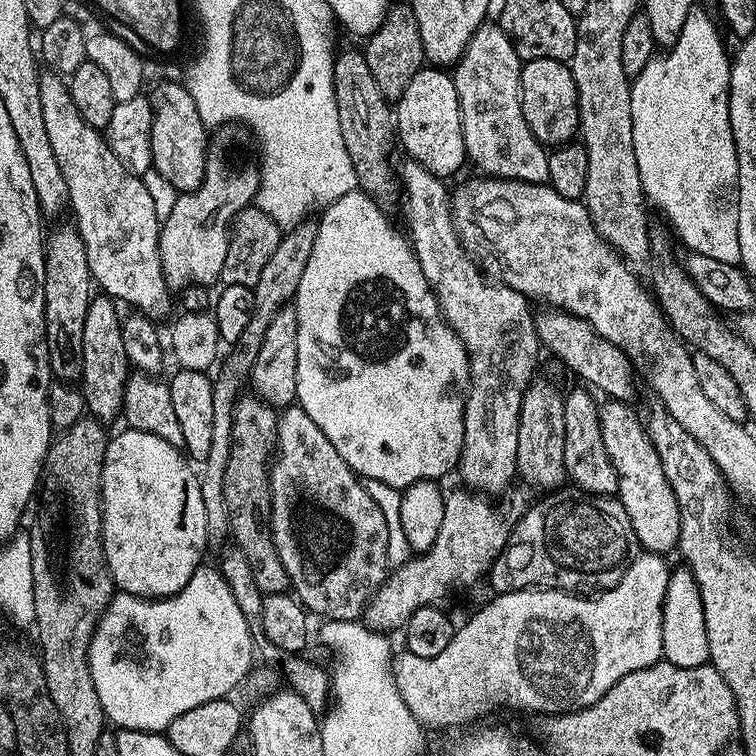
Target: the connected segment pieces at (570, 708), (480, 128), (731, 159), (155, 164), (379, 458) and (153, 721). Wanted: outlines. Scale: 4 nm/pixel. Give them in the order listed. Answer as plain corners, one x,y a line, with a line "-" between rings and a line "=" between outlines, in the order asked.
644,552
636,557
626,570
624,576
619,577
616,587
606,588
595,593
593,600
587,600
576,592
561,592
558,588
527,588
526,590
514,590
513,592
501,592
493,595
489,604
484,604
464,625
457,627
450,638
450,646
442,650
442,654
434,654
434,658
418,658
418,654
410,654
407,650
401,651
392,661
392,677
398,686
398,694
402,694
402,702
414,714
414,718
422,726
432,728
452,728
455,724
464,724
478,716
496,708
499,704
509,704
512,708
525,708
528,712
540,712
539,714
559,714
562,712
577,712
602,698
618,678
626,678
634,670
642,670
646,666
654,666
661,663
663,657
662,624
663,602
667,592
670,565
663,555
654,552
=
485,22
470,38
462,58
454,65
454,79
460,103
460,121
464,135
464,151
467,159
481,168
481,173
501,180
524,180
527,184
548,184
550,162
545,145
534,138
526,118
522,114
520,101
520,70
522,61
514,50
508,35
501,30
499,23
=
700,6
693,7
678,42
665,56
653,56
631,81
634,158
638,158
645,197
664,211
685,249
739,265
736,205
724,200
724,191
735,185
738,170
728,109
732,65
730,52
720,41
721,29
713,20
=
164,80
160,89
150,96
152,105
152,168
174,186
177,193
192,192
202,182
206,170
206,150
208,149
209,129
198,114
198,106
194,106
194,98
190,98
187,87
175,84
172,80
=
359,190
346,194
342,198
338,198
333,204
327,205
323,209
324,217
319,218
317,223
317,238
314,240
314,248
310,250
310,260
306,263
306,270
302,273
302,280
298,284
297,292
294,299
294,307
296,317
298,318
298,390
296,391
296,399
298,406
302,410
306,410
306,414
310,414
310,418
314,418
314,426
318,426
318,430
322,430
322,434
326,434
326,438
330,438
330,443
334,445
334,450
338,450
338,454
342,454
345,462
351,466
357,477
364,480
377,480
378,482
386,482
386,486
403,490
410,487
414,482
419,480
435,480
439,481
440,476
444,476
448,471
455,469
460,463
460,451
462,450
462,434
464,433
464,398
468,390
468,352
464,349
463,342
458,338
458,334
444,321
444,315
440,313
440,307
436,301
436,296
432,292
430,282
426,282
426,274
422,274
422,266
418,262
418,258
414,254
411,243
403,231
400,232
384,217
385,209
377,204
371,196
=
201,566
196,573
186,582
186,586
175,596
163,598
145,598
135,596
129,592
117,591
108,609
100,615
96,622
96,629
92,635
92,641
88,647
88,661
90,662
90,678
94,678
94,690
98,690
98,702
102,702
102,710
109,721
116,723
117,729
129,728
130,730
142,730
143,732
163,733
178,718
178,714
186,714
186,710
194,710
194,706
202,706
202,702
225,699
244,680
244,675
252,668
254,660
254,647
251,632
248,629
248,617
242,614
238,602
234,602
234,594
230,586
220,574
219,567

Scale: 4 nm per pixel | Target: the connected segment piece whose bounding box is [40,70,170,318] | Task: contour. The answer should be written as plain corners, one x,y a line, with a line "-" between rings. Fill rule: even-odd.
51,70
45,71
40,77
40,93
42,94
42,119
46,121
46,134
50,137
50,146
54,150
54,158
58,158
58,166
62,169
62,178
66,178
70,212
72,208
73,214
76,215
76,217
74,217
74,223
78,231
80,231
82,242
86,246
88,269
92,272
93,281
98,285
101,293
111,296
113,300
117,302
123,302
123,300
125,300
126,303
132,304
128,306
143,312
144,315
153,318
161,318
160,316
166,315
168,312
168,292
170,293
170,284
165,277
164,271
162,270
162,262
160,261
160,225
162,221
158,218
158,214
154,214
154,202
151,200
148,191
146,191
143,179
130,171
130,169
115,156
114,151
111,150
105,140
105,133
99,128
90,126
82,118
82,114
78,114
78,106
74,106
74,98
70,98
65,77

